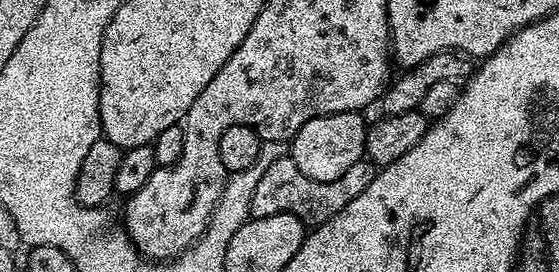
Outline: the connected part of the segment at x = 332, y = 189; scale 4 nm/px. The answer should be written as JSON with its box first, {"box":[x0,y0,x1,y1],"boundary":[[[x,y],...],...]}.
{"box":[251,155,376,226],"boundary":[[[290,155],[282,157],[269,163],[265,175],[261,175],[261,179],[257,182],[257,191],[253,191],[251,217],[268,217],[288,213],[302,219],[304,226],[320,225],[333,219],[333,215],[337,215],[337,211],[341,211],[346,205],[353,203],[353,199],[357,199],[357,195],[361,195],[361,191],[365,191],[365,187],[369,187],[369,183],[373,183],[376,172],[376,166],[364,159],[353,163],[353,167],[349,167],[349,171],[345,171],[345,175],[341,175],[341,179],[318,181],[309,179],[309,175],[301,175],[301,170],[298,169],[297,163],[293,163]]]}

